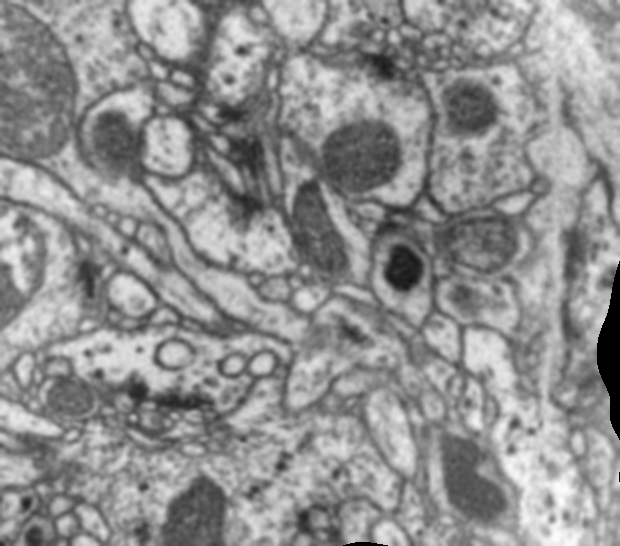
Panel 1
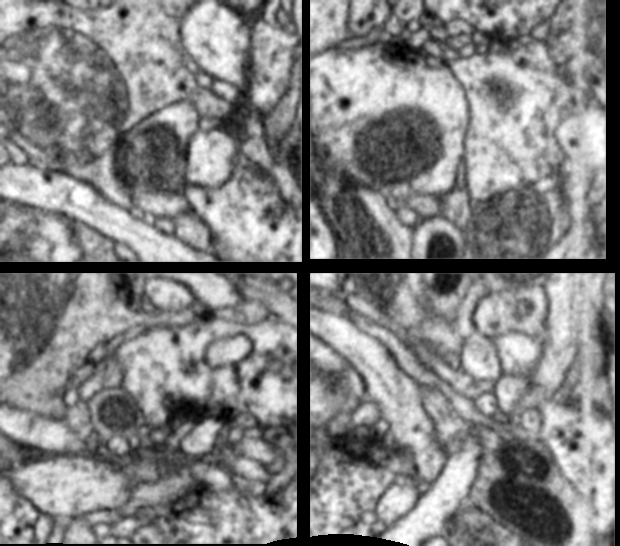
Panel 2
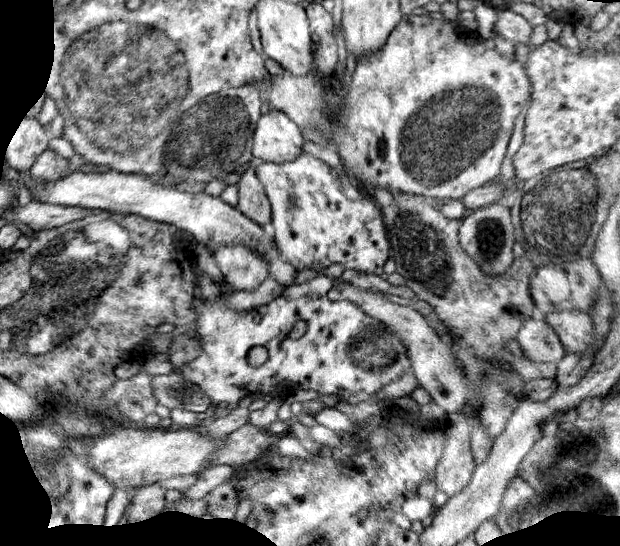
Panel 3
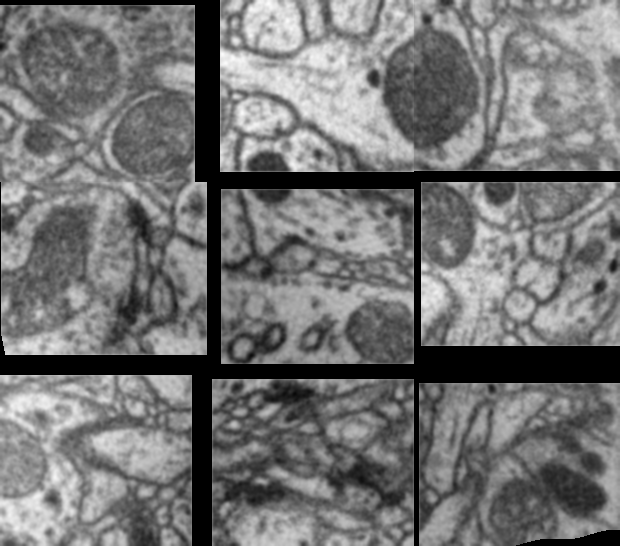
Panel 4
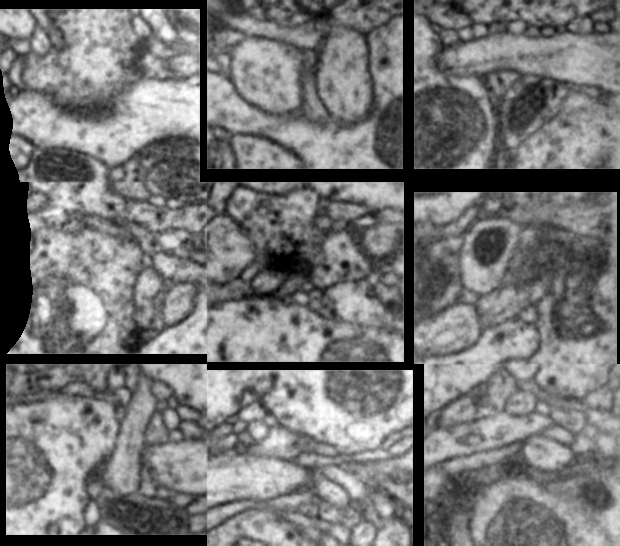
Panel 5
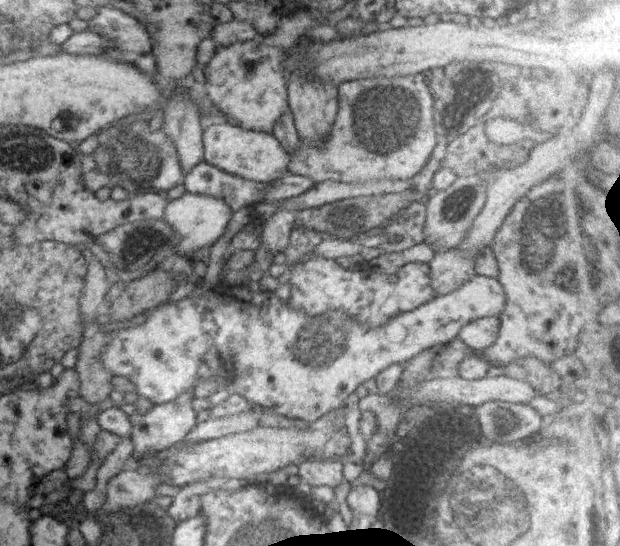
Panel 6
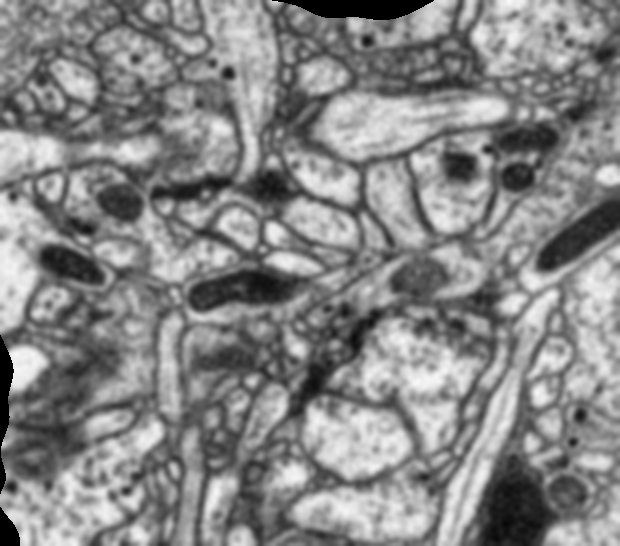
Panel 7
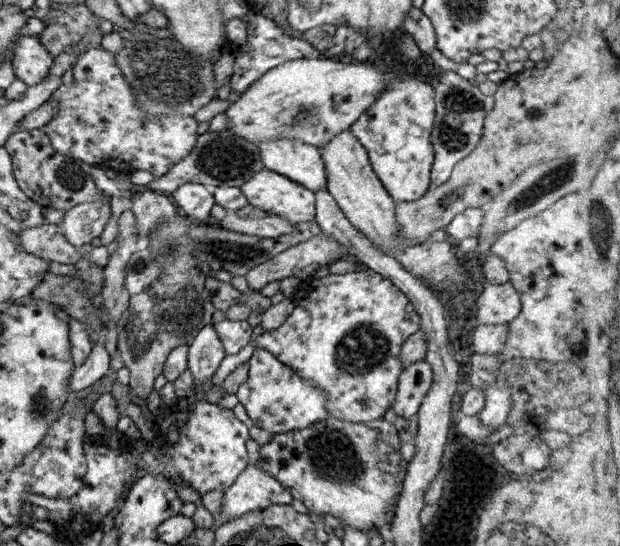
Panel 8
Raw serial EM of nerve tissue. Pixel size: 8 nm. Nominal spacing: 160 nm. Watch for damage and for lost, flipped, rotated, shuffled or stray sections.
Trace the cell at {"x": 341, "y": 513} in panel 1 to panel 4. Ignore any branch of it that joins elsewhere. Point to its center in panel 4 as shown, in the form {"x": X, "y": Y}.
{"x": 441, "y": 220}

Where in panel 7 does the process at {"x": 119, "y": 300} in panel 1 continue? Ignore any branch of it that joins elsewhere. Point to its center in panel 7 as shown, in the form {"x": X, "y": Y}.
{"x": 296, "y": 265}

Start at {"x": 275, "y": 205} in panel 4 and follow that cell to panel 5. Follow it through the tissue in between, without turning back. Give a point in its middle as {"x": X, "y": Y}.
{"x": 282, "y": 227}

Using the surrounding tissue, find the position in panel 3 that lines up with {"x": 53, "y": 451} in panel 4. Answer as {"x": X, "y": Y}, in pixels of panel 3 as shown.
{"x": 85, "y": 463}

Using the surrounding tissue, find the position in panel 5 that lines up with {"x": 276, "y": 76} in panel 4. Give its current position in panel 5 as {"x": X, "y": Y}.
{"x": 263, "y": 117}

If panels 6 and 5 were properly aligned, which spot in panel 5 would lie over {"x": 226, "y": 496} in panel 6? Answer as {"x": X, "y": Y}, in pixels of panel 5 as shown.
{"x": 252, "y": 521}

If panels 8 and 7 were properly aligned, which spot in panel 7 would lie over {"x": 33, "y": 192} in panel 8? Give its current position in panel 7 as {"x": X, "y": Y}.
{"x": 88, "y": 217}

